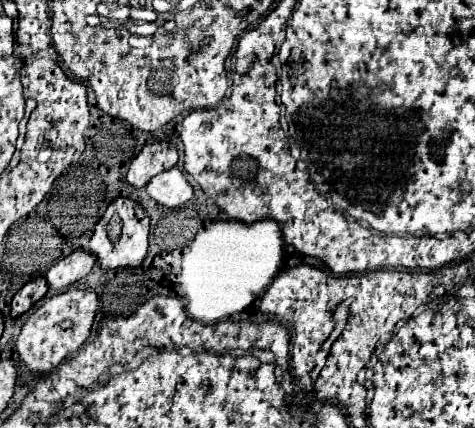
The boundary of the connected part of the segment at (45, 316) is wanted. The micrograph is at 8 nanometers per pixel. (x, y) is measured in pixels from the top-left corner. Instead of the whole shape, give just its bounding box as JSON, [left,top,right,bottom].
[16,289,98,373]

